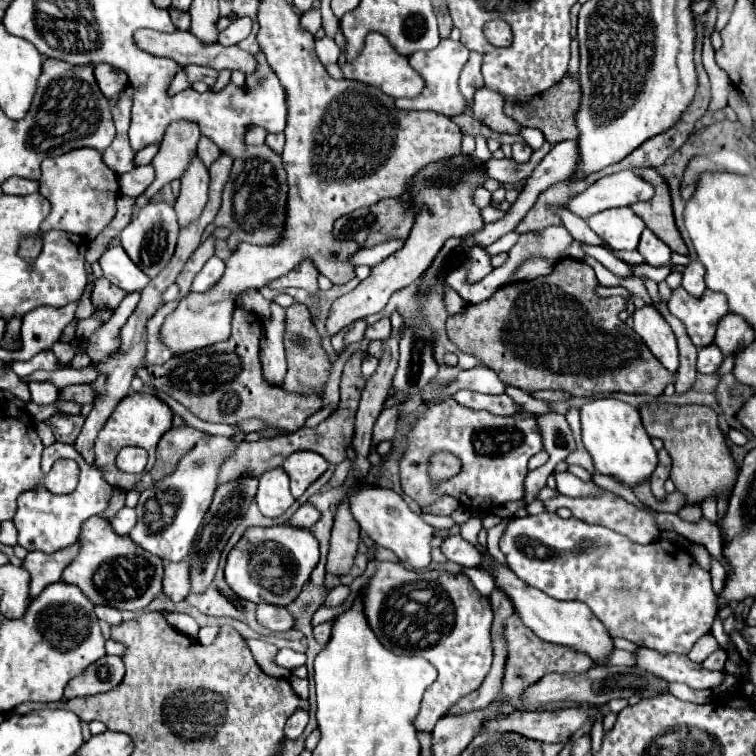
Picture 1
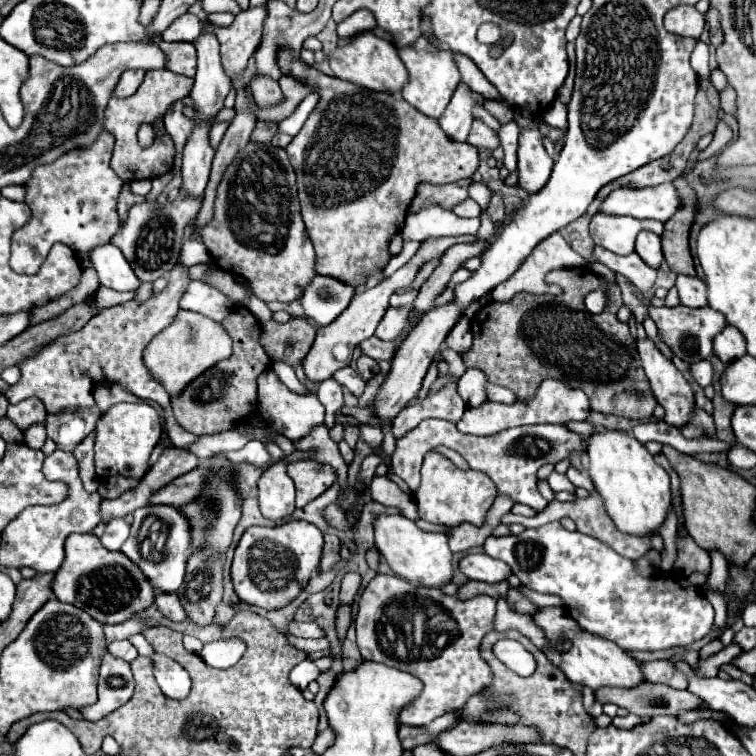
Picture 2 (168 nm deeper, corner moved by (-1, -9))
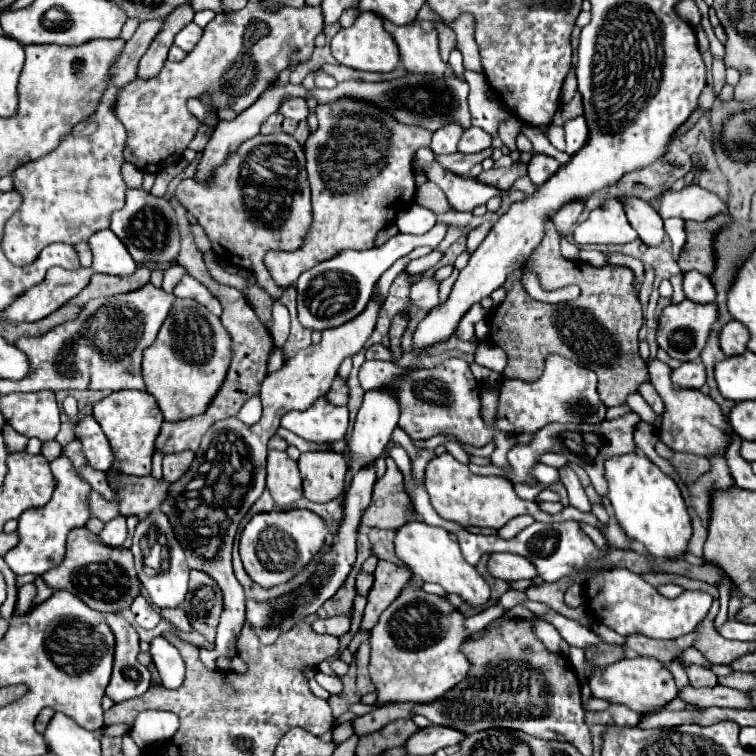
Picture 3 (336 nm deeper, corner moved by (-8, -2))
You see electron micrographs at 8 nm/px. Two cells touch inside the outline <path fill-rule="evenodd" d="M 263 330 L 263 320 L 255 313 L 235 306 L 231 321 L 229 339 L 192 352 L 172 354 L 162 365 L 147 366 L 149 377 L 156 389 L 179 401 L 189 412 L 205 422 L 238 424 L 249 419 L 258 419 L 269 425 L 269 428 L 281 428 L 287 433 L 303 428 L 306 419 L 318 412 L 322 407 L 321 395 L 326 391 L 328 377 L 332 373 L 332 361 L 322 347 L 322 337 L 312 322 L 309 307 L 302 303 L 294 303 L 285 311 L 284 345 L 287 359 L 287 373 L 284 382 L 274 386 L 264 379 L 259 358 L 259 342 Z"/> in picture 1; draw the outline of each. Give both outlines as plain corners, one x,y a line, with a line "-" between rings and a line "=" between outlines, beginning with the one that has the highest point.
294,303
285,311
284,345
287,359
287,373
284,382
279,385
286,393
310,396
324,395
328,377
332,373
332,361
322,347
322,337
318,334
315,323
312,322
309,307
302,303
=
235,306
229,339
192,352
172,354
162,365
147,366
152,384
202,421
237,425
258,419
269,428
296,432
310,415
323,407
321,396
286,393
264,379
259,358
262,330
261,317

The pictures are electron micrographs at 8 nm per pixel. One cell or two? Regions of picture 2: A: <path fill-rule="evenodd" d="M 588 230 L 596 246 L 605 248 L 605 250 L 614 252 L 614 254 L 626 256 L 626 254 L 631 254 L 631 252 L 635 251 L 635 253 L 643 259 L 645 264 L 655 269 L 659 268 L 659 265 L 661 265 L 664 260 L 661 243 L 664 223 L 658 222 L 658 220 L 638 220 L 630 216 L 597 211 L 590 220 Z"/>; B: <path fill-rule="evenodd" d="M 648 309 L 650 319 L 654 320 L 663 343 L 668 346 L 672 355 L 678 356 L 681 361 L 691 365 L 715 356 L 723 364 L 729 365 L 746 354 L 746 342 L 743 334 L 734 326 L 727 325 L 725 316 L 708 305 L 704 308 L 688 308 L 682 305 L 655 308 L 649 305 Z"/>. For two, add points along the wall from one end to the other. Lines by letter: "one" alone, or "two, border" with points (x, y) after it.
A: two, border (660, 237), (653, 231), (643, 229), (635, 237), (633, 242), (634, 250)
B: two, border (726, 325), (712, 338), (714, 355)

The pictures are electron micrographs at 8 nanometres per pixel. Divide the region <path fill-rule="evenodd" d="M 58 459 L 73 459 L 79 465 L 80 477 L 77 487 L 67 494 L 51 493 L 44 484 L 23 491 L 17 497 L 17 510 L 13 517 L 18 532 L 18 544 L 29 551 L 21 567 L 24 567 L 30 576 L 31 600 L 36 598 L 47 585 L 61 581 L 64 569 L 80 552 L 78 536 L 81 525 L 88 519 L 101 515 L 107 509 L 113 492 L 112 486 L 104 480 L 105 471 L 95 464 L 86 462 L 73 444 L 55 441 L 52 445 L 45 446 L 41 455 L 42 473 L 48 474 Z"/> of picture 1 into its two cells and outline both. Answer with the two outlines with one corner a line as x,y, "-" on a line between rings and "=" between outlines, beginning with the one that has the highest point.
55,441
52,445
45,446
41,455
41,471
48,474
51,467
58,459
73,459
80,467
80,477
77,487
67,494
54,494
46,489
44,484
23,491
17,497
17,510
13,521
18,532
18,544
27,551
40,551
54,553
58,549
68,547
79,541
81,525
85,521
101,515
107,509
112,497
113,488
104,480
105,471
95,464
89,464
83,459
82,454
76,451
73,444
=
76,541
68,547
58,549
54,553
29,551
21,563
21,567
28,571
30,576
31,600
36,598
47,585
61,581
64,569
74,561
80,552
80,542

